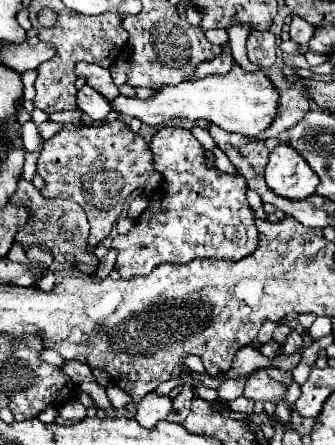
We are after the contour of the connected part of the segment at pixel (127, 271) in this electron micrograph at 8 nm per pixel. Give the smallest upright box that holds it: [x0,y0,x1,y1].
[113,126,259,278]

